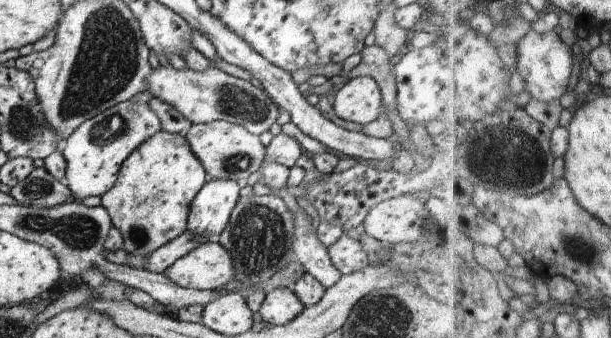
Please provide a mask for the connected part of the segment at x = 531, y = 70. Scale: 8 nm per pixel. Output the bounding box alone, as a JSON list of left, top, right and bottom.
[518,29,576,102]

